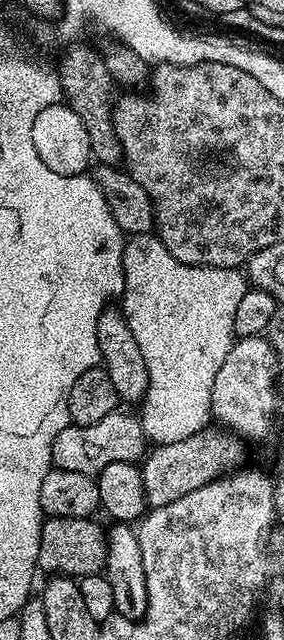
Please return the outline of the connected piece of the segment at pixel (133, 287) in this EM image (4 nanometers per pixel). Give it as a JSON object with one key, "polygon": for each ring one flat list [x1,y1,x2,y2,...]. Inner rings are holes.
{"polygon":[[153,233,131,235,122,257,125,288,122,311,132,336,143,354,148,371,148,388,140,403,138,419,143,435,155,445,176,444,211,423,212,390,216,375,236,341,236,311,248,289,248,280,239,269,218,269,215,266,192,266,176,260]]}

